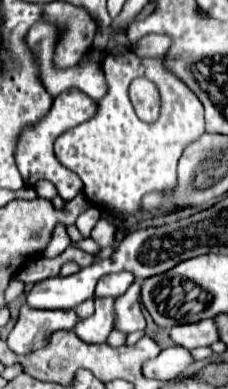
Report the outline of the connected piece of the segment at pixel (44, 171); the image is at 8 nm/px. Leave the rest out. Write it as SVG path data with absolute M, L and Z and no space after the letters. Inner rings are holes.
M70 89L68 93L60 93L54 99L52 109L48 111L48 115L38 125L34 125L32 129L26 129L22 133L22 137L20 137L20 143L18 143L18 149L16 149L16 165L18 165L18 171L20 171L22 179L24 179L24 185L34 187L40 179L46 179L46 181L56 185L58 195L64 201L70 201L78 193L82 193L82 179L56 159L54 141L66 129L72 129L72 127L88 121L94 115L96 115L96 101L90 99L86 93L80 93L80 89Z

